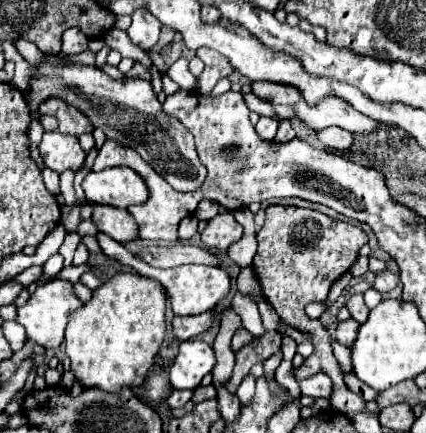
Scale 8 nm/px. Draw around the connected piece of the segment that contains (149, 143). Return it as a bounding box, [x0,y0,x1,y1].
[29,64,207,192]

